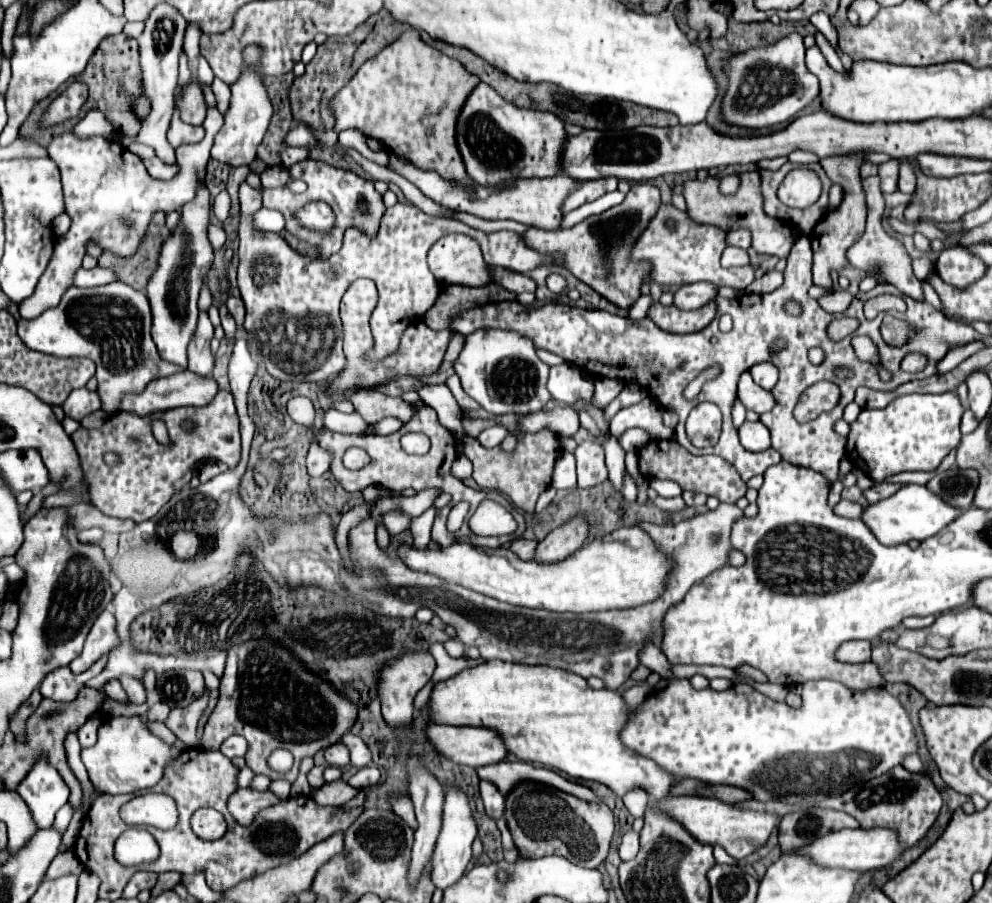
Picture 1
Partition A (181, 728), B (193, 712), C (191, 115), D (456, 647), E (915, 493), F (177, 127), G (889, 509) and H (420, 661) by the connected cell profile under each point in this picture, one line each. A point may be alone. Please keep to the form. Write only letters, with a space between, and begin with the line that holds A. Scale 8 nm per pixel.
A B
C
D
E G
F
H

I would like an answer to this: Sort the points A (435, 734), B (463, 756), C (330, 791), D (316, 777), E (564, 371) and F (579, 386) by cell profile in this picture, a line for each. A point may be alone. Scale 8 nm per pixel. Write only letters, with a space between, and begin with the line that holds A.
A B
C
D
E F

